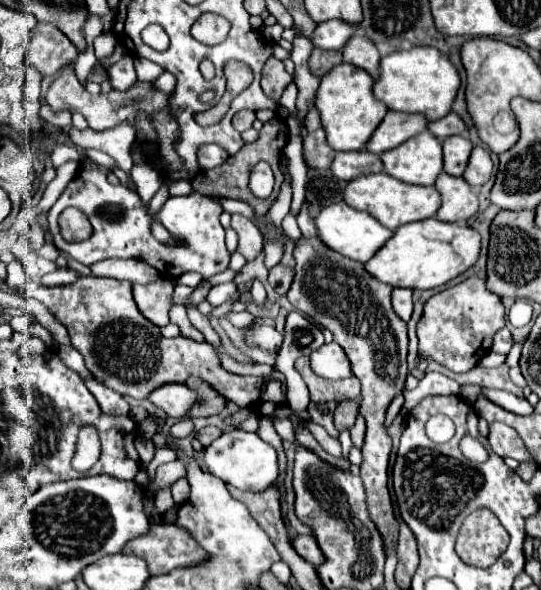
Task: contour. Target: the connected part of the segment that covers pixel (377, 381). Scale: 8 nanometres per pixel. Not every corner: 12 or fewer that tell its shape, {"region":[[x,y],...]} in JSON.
{"region":[[318,238],[294,248],[290,304],[362,382],[360,478],[386,554],[398,540],[384,412],[404,390],[392,286]]}

